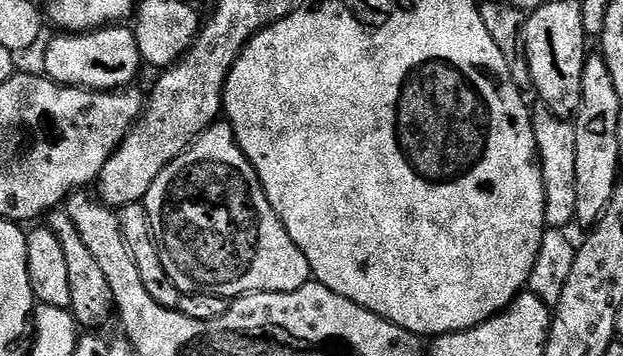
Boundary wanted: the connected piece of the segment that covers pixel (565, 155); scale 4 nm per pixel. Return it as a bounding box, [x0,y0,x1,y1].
[531,102,577,229]

